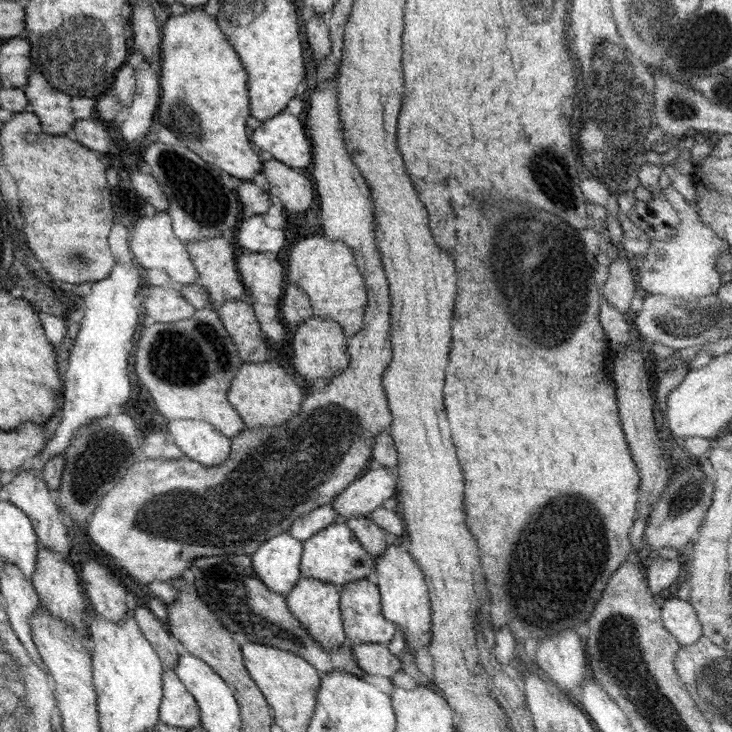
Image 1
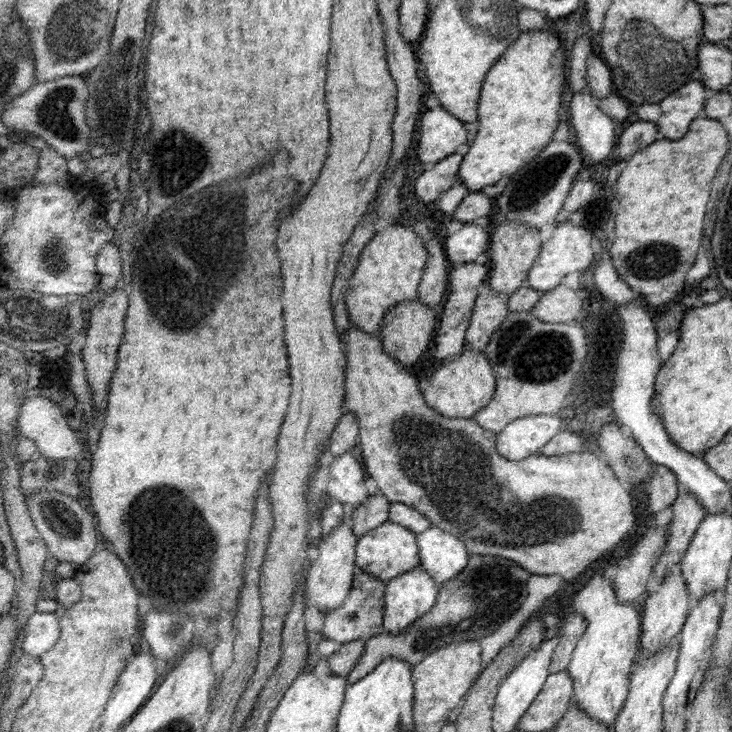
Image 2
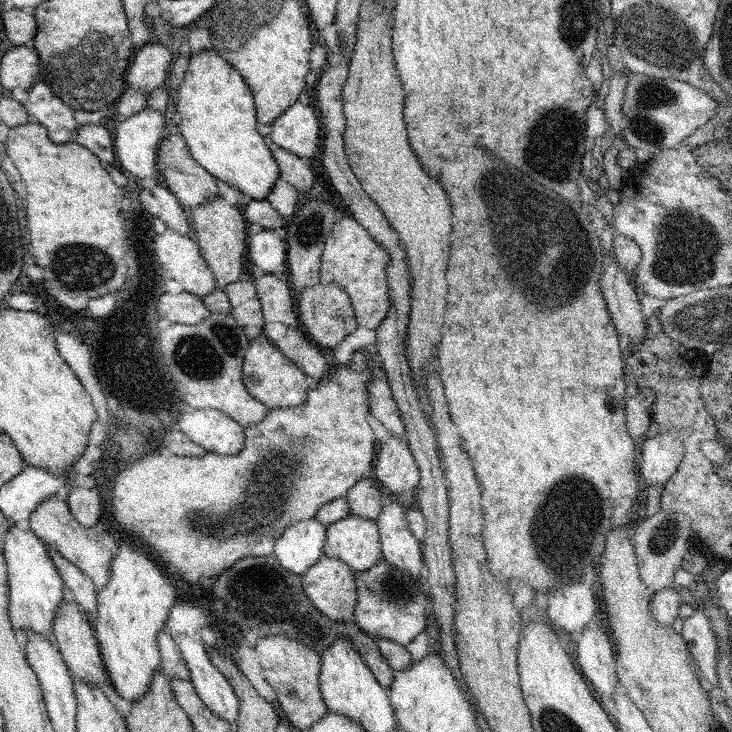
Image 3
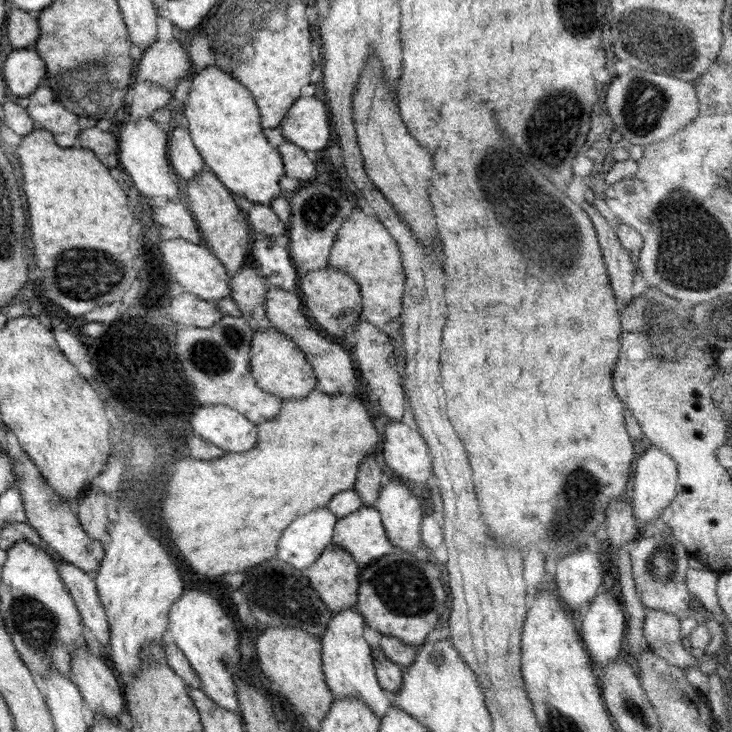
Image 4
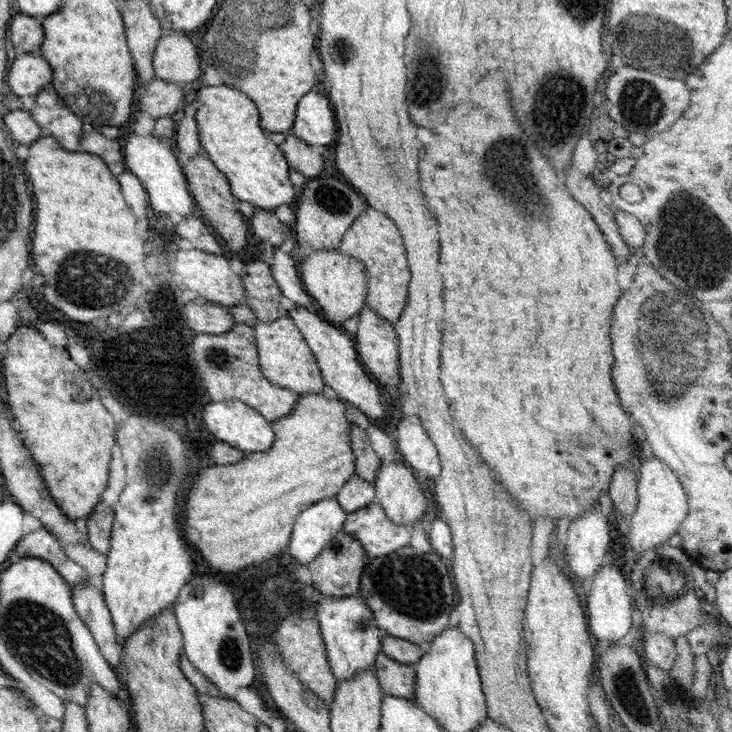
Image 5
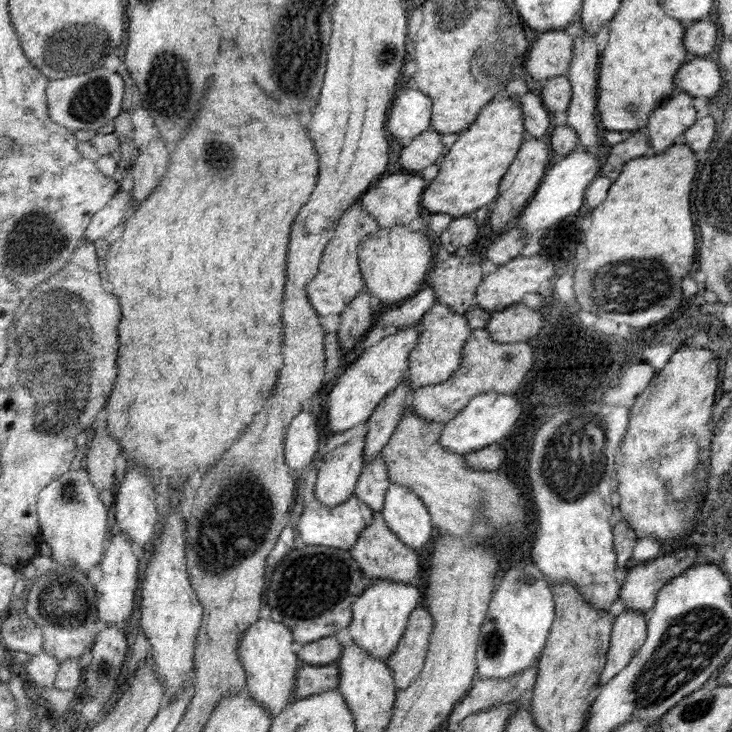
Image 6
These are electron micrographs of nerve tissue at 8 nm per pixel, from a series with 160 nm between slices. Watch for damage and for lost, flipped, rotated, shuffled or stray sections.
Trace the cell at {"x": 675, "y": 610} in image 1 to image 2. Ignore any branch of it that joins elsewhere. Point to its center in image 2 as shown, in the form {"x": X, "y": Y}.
{"x": 42, "y": 631}

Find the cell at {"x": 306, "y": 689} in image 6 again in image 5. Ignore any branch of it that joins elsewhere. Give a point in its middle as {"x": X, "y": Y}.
{"x": 397, "y": 680}

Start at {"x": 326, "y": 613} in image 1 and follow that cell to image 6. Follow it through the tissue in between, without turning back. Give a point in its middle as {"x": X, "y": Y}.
{"x": 379, "y": 554}

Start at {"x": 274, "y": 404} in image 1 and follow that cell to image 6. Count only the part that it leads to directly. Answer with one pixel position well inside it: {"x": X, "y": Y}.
{"x": 437, "y": 355}

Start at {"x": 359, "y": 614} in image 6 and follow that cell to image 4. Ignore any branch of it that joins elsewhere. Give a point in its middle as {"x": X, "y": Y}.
{"x": 347, "y": 664}

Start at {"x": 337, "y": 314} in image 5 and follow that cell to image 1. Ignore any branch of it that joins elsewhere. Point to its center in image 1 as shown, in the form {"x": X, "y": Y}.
{"x": 319, "y": 346}

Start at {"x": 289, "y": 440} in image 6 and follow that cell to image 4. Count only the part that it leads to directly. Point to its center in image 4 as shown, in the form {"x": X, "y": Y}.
{"x": 406, "y": 453}

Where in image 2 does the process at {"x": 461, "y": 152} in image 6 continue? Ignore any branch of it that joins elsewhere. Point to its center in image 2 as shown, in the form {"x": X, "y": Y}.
{"x": 517, "y": 112}

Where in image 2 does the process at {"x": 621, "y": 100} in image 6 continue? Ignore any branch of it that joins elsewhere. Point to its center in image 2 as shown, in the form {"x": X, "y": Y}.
{"x": 646, "y": 16}

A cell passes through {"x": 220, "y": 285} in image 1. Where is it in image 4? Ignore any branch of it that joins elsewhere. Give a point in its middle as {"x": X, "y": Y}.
{"x": 221, "y": 220}

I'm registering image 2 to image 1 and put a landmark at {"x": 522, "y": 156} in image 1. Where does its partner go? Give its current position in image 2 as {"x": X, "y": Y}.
{"x": 209, "y": 156}

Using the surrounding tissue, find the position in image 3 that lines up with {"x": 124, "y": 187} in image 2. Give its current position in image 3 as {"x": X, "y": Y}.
{"x": 607, "y": 187}

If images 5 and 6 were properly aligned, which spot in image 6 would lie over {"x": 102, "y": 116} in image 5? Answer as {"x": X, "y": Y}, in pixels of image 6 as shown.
{"x": 629, "y": 116}

